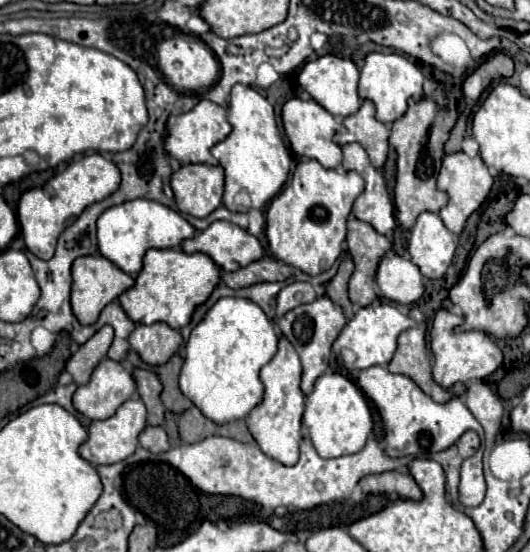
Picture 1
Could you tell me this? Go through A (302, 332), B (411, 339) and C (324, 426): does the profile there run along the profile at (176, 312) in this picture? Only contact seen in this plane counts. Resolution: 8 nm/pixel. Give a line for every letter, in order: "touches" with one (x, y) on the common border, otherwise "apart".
A: apart
B: apart
C: apart

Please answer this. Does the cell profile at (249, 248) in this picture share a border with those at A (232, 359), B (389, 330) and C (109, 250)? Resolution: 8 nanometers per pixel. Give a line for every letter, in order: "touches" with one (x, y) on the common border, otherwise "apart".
A: apart
B: apart
C: touches (187, 238)

